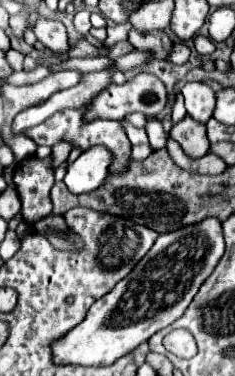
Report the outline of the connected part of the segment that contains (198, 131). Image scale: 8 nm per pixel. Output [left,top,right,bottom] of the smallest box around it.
[170,117,210,157]

